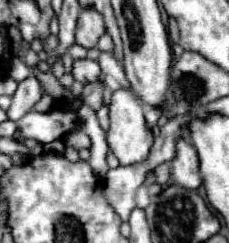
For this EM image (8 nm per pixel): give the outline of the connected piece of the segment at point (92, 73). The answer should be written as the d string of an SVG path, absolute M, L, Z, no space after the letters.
M81 59L73 63L73 79L81 83L93 83L101 79L101 67L97 61L91 59Z

